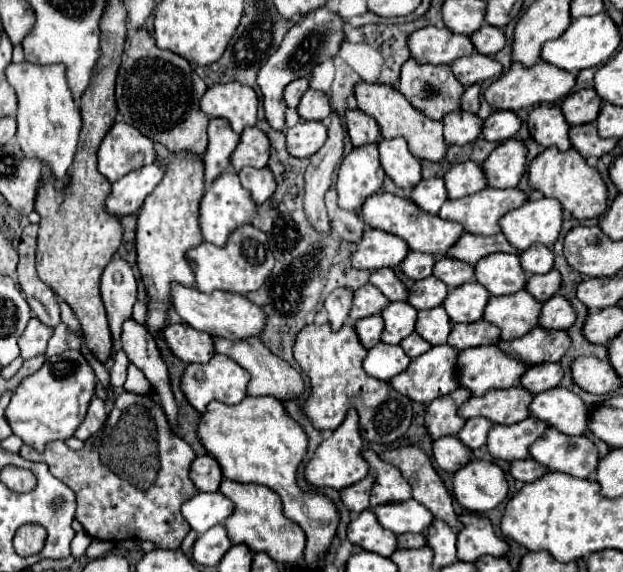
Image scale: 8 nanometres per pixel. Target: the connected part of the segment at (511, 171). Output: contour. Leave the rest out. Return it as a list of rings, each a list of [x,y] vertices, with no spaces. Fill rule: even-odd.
[[[508,139],[500,143],[482,163],[488,185],[496,189],[516,187],[526,173],[526,155],[528,147],[524,141]]]

